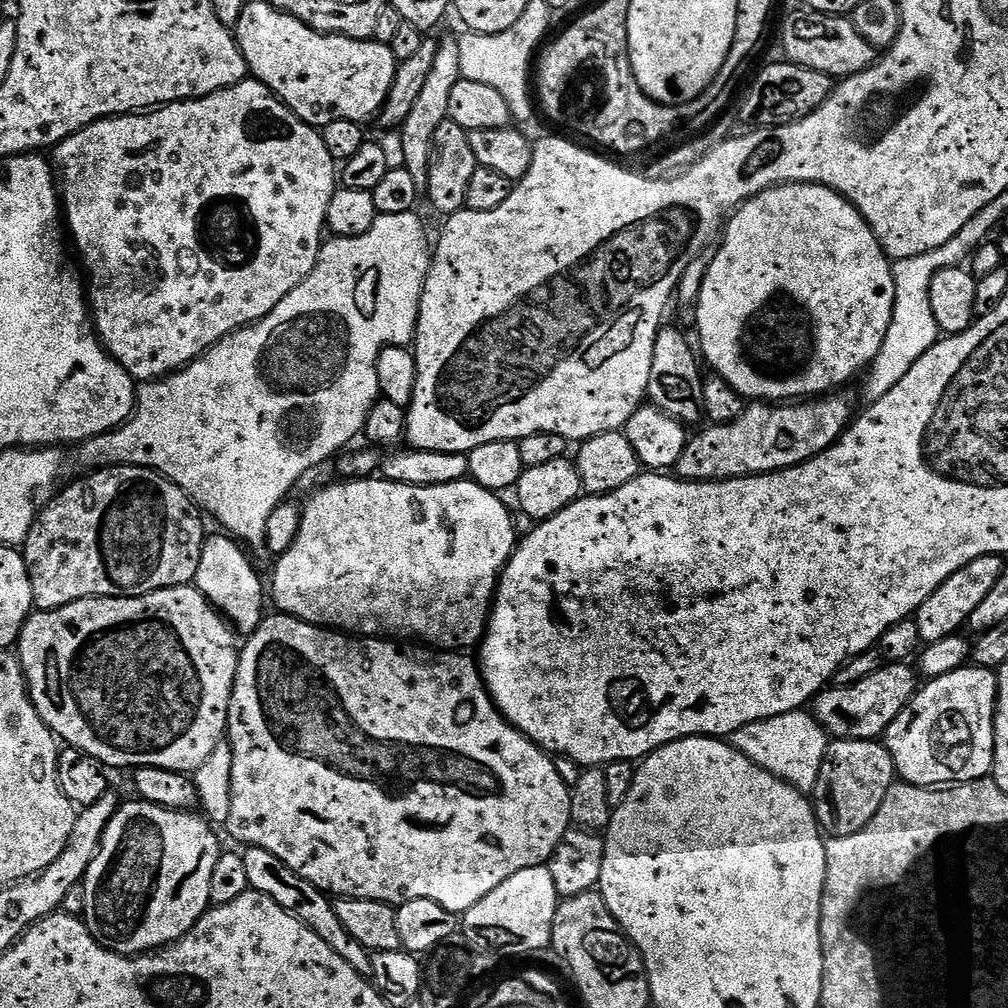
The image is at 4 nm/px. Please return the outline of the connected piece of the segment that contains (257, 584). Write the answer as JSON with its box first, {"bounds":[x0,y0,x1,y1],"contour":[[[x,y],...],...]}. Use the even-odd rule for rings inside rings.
{"bounds":[194,535,266,634],"contour":[[[209,535],[202,546],[202,562],[198,562],[198,574],[194,586],[213,604],[240,634],[251,634],[264,620],[266,609],[266,584],[260,581],[256,568],[252,565],[253,557],[231,535]],[[236,544],[238,545],[236,545]],[[244,632],[244,633],[243,633]]]}

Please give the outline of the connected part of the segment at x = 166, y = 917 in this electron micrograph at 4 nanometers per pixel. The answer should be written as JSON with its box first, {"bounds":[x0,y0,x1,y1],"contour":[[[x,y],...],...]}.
{"bounds":[82,798,222,956],"contour":[[[133,798],[132,801],[121,803],[116,809],[110,826],[106,826],[104,837],[100,843],[100,853],[90,862],[90,870],[82,883],[86,890],[85,910],[83,921],[90,930],[90,934],[104,948],[117,952],[123,956],[142,956],[149,952],[155,952],[161,948],[167,948],[169,944],[175,944],[177,940],[191,930],[192,927],[204,917],[210,907],[210,877],[214,875],[214,862],[218,862],[222,851],[220,840],[216,837],[217,829],[203,815],[192,810],[181,810],[178,808],[163,808],[157,804],[151,804],[149,800]]]}

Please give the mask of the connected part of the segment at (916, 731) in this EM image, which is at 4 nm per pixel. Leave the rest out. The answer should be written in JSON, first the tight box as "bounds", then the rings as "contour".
{"bounds":[882,666,996,788],"contour":[[[965,666],[942,678],[928,680],[917,691],[902,714],[890,722],[882,742],[894,758],[897,777],[903,783],[913,784],[919,788],[937,786],[955,786],[971,780],[983,780],[991,777],[994,762],[994,722],[996,721],[996,672],[991,668]]]}

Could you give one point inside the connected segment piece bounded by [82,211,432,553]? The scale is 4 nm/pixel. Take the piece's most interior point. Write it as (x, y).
(236, 429)

